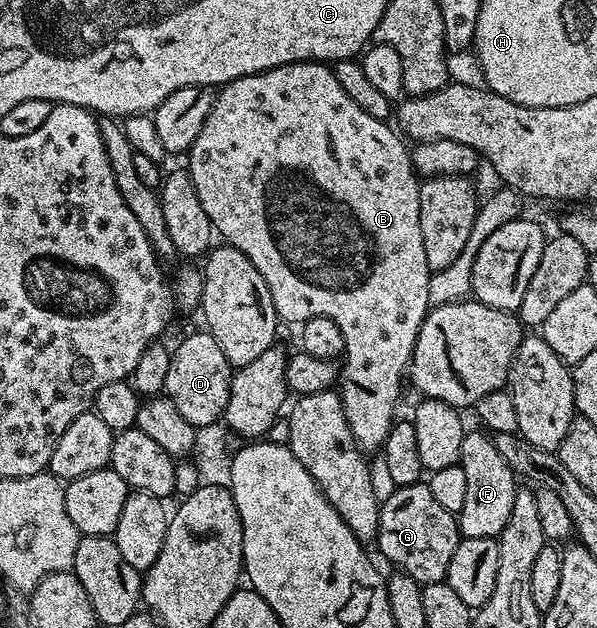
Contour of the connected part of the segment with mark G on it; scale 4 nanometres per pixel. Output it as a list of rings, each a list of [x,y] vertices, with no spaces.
[[[422,482],[396,486],[389,500],[379,508],[379,550],[402,573],[420,584],[446,579],[449,559],[457,549],[461,535],[456,515],[437,504],[433,492]]]

